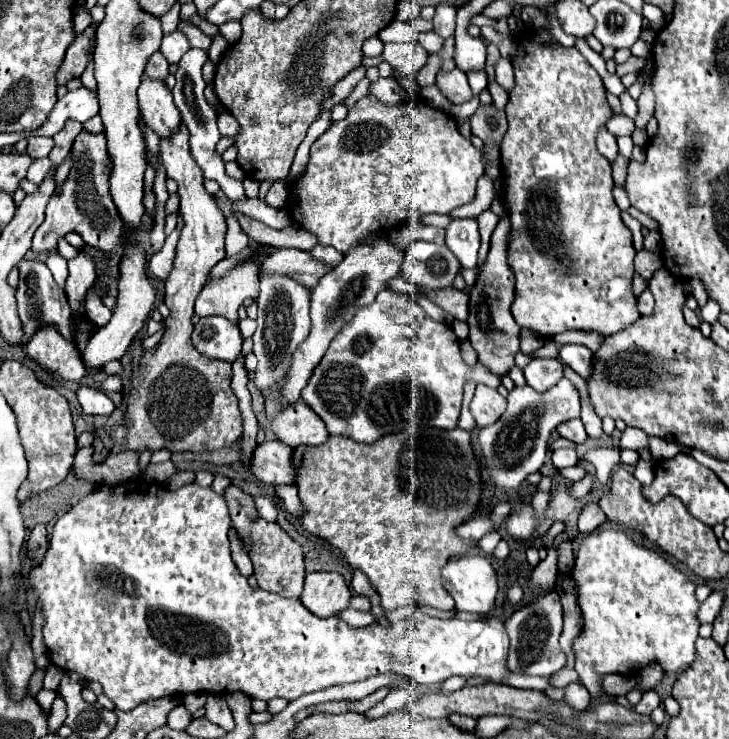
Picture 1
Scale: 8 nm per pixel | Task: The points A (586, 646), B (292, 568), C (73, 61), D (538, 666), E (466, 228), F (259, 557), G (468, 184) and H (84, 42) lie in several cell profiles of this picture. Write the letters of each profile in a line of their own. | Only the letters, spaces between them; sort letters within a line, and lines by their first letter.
A
B F
C H
D
E
G

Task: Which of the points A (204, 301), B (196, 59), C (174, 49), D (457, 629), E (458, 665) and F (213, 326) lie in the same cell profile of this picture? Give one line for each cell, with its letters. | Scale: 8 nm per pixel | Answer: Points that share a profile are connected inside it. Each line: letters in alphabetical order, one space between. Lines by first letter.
A
B
C
D E
F

